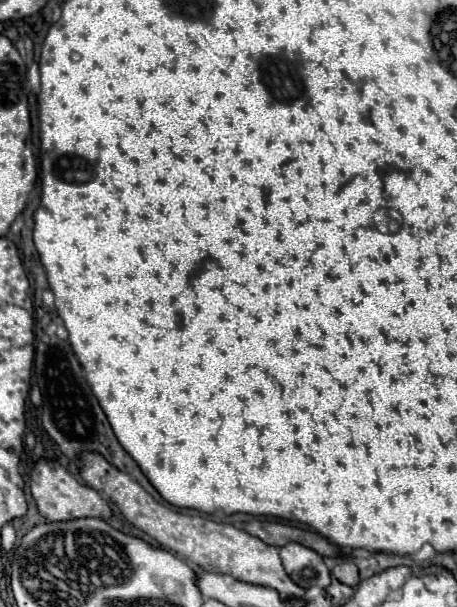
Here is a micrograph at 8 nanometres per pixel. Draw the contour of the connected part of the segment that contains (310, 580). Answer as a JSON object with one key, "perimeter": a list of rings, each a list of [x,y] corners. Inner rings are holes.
{"perimeter":[[[289,542],[281,548],[281,560],[289,578],[297,582],[301,588],[327,588],[331,582],[323,556],[319,556],[311,548],[305,548],[297,542]]]}

